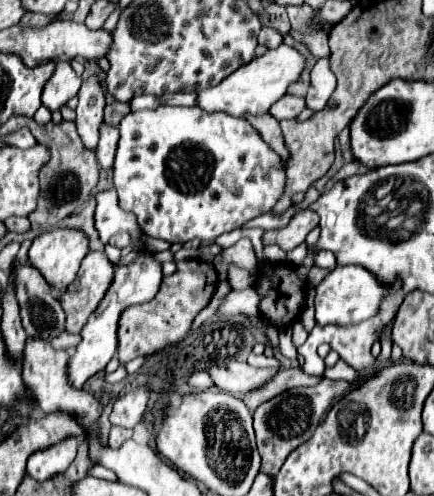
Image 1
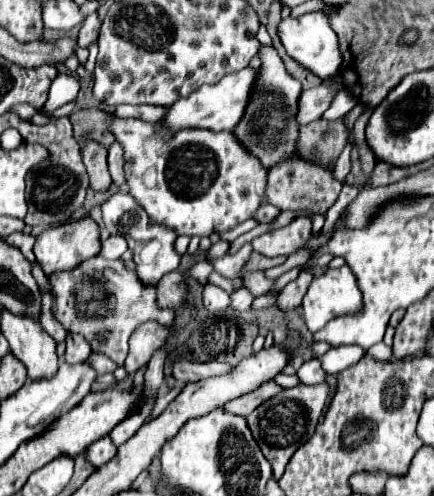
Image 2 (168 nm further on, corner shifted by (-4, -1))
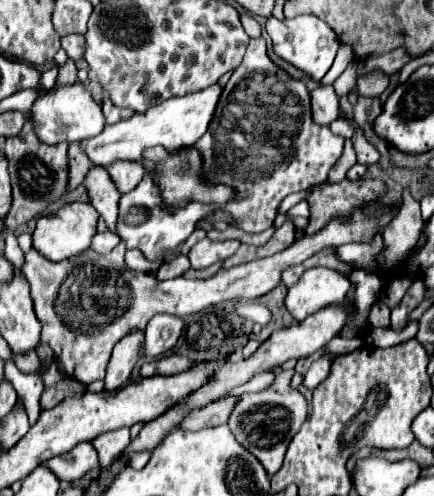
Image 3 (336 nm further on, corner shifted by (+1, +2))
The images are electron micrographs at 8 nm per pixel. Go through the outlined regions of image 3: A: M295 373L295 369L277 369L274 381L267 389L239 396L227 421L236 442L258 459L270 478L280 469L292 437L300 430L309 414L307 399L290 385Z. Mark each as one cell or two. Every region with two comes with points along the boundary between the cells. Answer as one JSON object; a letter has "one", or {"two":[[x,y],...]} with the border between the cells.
{"A":"one"}

